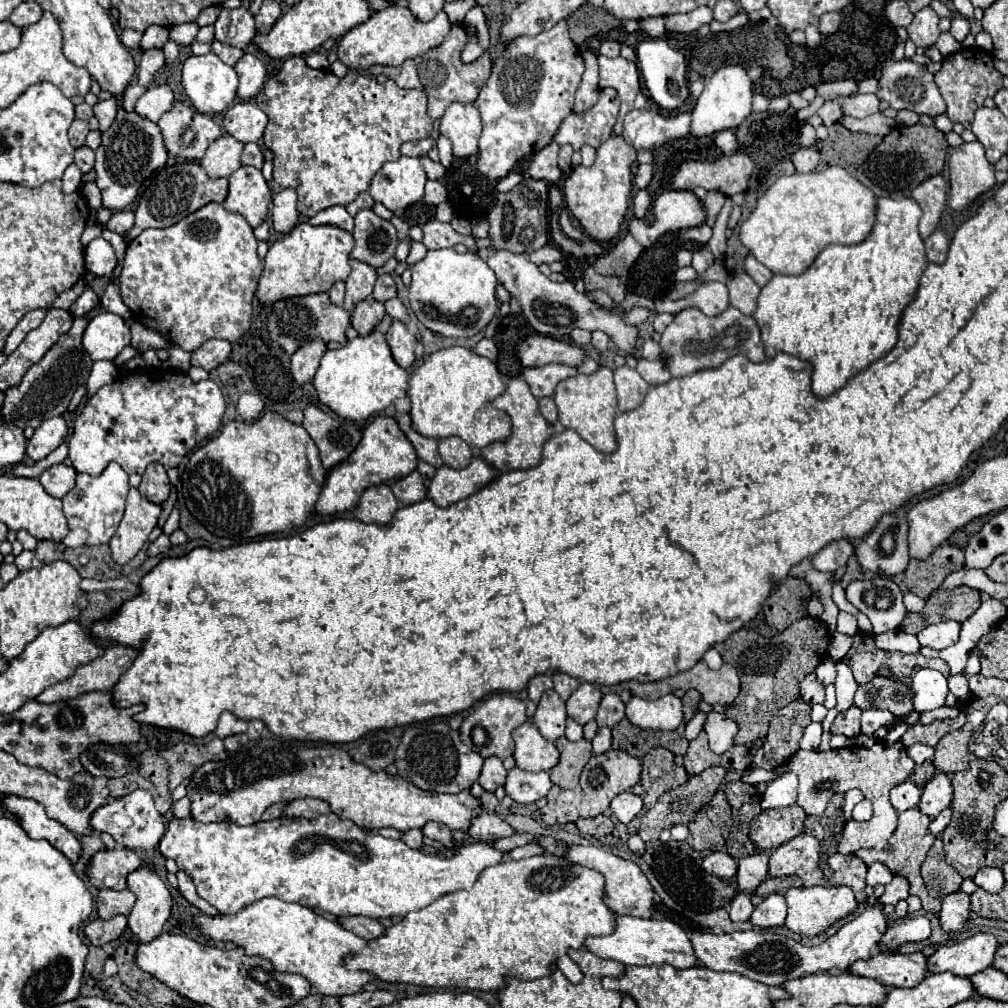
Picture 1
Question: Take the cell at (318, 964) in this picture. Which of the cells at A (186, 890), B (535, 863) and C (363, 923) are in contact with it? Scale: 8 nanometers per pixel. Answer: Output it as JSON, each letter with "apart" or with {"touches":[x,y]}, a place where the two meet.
{"A":{"touches":[209,913]},"B":{"touches":[357,953]},"C":{"touches":[351,931]}}

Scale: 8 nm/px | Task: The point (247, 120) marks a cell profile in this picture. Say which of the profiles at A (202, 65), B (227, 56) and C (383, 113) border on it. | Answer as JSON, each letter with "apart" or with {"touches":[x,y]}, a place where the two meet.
{"A":{"touches":[229,106]},"B":"apart","C":{"touches":[265,115]}}

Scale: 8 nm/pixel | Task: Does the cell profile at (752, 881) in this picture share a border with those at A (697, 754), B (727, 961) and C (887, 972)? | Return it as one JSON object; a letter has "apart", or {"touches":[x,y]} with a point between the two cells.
{"A":"apart","B":"apart","C":"apart"}

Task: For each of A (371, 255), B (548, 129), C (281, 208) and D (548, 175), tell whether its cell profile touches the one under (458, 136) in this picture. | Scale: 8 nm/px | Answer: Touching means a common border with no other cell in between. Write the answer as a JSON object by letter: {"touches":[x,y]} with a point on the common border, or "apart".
{"A":"apart","B":{"touches":[481,125]},"C":"apart","D":"apart"}

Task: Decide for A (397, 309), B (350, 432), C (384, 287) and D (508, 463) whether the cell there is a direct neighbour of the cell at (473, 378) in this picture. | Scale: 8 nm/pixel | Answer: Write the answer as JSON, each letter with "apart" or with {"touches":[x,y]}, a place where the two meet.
{"A":"apart","B":"apart","C":"apart","D":{"touches":[506,412]}}

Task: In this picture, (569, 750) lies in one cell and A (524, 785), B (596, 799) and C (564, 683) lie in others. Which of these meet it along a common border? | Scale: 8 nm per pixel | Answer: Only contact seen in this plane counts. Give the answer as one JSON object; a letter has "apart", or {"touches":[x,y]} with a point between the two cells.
{"A":{"touches":[549,778]},"B":{"touches":[578,779]},"C":"apart"}

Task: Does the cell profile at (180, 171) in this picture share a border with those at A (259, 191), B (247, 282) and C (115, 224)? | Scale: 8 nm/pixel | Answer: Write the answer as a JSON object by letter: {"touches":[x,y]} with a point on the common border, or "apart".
{"A":{"touches":[227,190]},"B":{"touches":[176,221]},"C":{"touches":[133,222]}}

